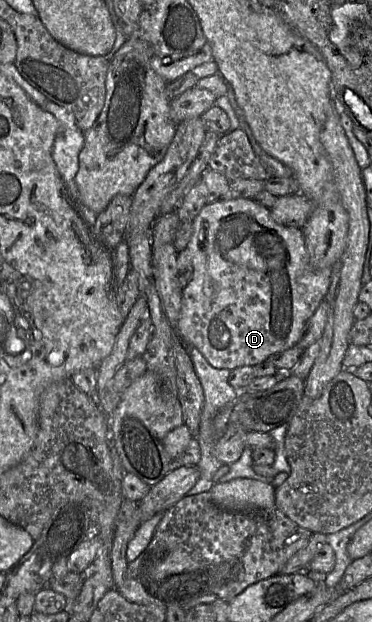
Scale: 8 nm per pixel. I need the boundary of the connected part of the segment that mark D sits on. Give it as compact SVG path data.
M220 199L205 204L193 220L193 232L186 248L190 250L193 271L189 283L182 291L181 310L176 330L185 344L196 347L208 363L217 369L232 370L246 365L255 366L268 360L271 355L295 346L300 340L307 322L326 298L329 290L331 268L316 270L310 266L302 230L276 223L272 219L270 210L254 199Z

